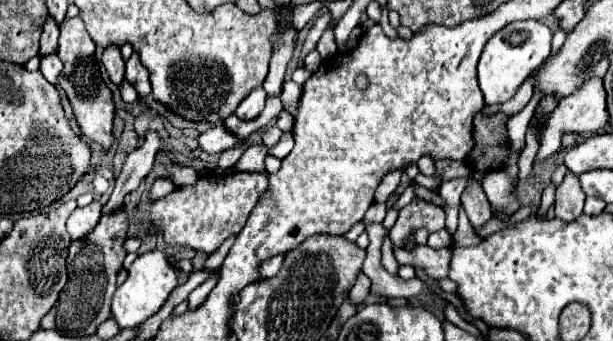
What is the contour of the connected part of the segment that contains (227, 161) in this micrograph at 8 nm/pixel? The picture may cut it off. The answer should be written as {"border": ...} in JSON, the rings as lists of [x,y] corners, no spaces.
{"border":[[[241,142],[239,146],[223,152],[221,158],[219,158],[219,168],[223,168],[223,170],[225,170],[225,168],[231,168],[231,166],[241,158],[241,154],[245,152],[245,148],[247,148],[247,142]]]}

